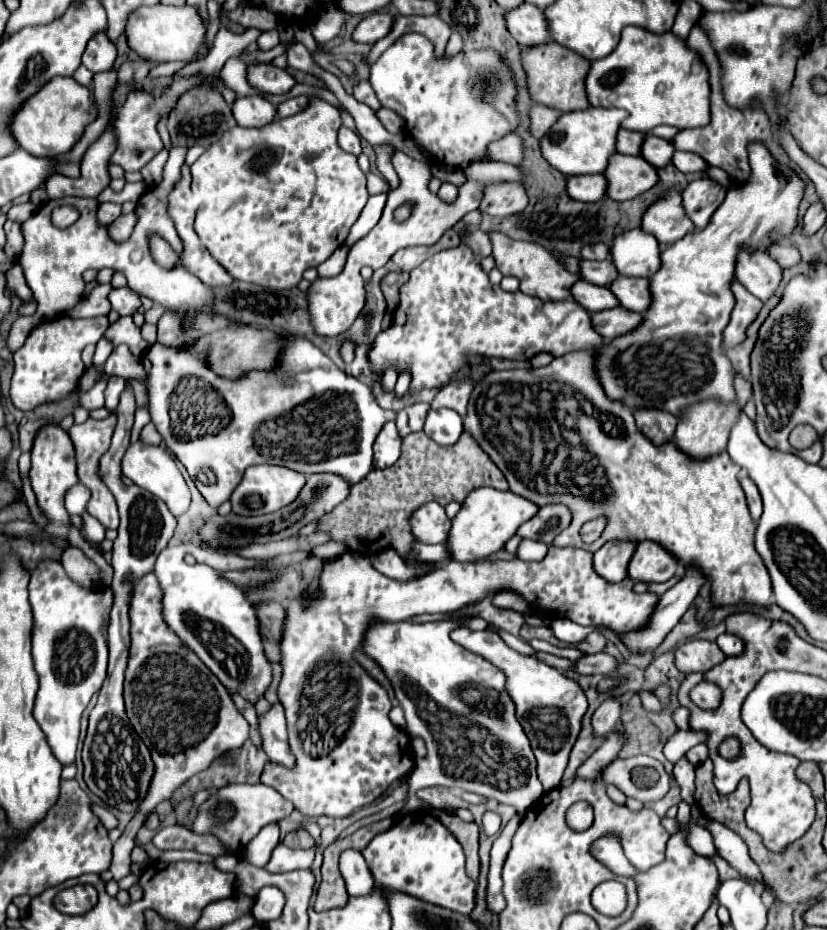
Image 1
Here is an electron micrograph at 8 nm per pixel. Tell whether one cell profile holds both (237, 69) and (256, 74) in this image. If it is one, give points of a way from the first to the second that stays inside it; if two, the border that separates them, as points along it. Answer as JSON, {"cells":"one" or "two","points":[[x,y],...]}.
{"cells":"two","points":[[248,63],[247,82],[249,82],[249,86],[251,86],[251,88],[255,88],[255,90],[258,90],[260,92],[260,95]]}

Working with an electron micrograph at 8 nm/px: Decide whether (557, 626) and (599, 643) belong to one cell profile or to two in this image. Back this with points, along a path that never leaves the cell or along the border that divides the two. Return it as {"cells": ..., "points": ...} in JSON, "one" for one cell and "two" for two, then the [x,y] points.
{"cells":"two","points":[[569,646],[576,646],[577,644],[580,644],[583,640],[585,640],[585,638],[588,638],[589,634],[592,634],[593,632],[603,631]]}

